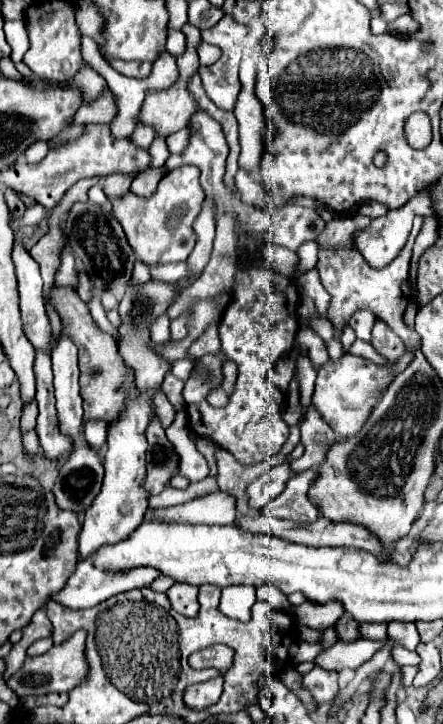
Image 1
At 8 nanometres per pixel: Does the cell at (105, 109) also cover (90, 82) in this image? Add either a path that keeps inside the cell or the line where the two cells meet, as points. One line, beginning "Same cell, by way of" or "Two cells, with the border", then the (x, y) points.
Two cells, with the border (83, 105), (96, 99), (97, 95), (100, 95), (101, 91), (104, 91), (107, 87)

